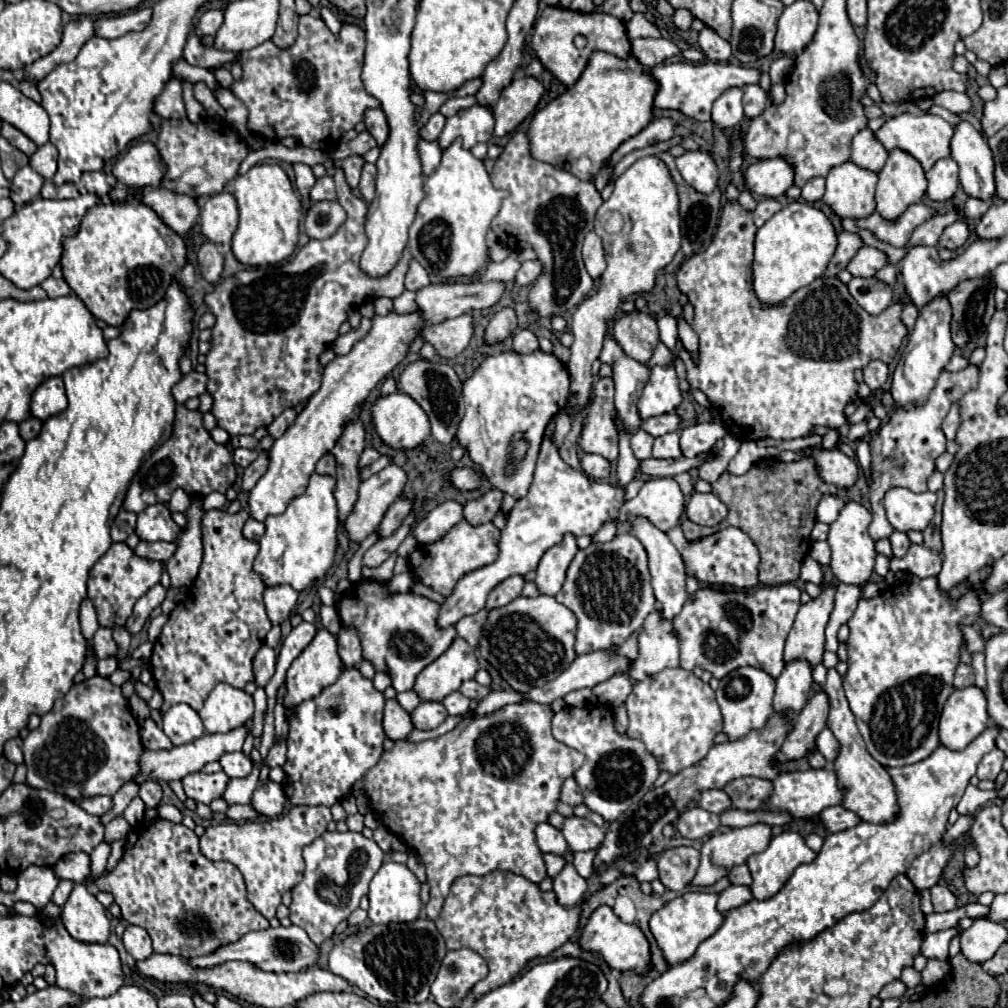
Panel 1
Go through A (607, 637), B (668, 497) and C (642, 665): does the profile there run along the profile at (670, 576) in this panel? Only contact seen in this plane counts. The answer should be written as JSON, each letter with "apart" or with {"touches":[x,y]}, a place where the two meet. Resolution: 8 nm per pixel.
{"A":{"touches":[648,565]},"B":{"touches":[649,522]},"C":{"touches":[662,616]}}

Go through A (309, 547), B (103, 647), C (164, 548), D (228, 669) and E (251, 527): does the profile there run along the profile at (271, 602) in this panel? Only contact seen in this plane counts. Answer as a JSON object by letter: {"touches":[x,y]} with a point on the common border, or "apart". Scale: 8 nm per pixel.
{"A":{"touches":[283,584]},"B":"apart","C":"apart","D":{"touches":[265,608]},"E":"apart"}

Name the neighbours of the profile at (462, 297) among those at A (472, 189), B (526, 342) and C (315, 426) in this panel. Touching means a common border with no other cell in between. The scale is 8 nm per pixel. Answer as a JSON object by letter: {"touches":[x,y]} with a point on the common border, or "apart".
{"A":{"touches":[449,280]},"B":"apart","C":{"touches":[420,318]}}

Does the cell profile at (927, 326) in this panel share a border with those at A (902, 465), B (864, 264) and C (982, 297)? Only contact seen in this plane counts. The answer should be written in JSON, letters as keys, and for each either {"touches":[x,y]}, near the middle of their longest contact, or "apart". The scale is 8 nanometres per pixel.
{"A":{"touches":[925,401]},"B":"apart","C":{"touches":[949,321]}}

